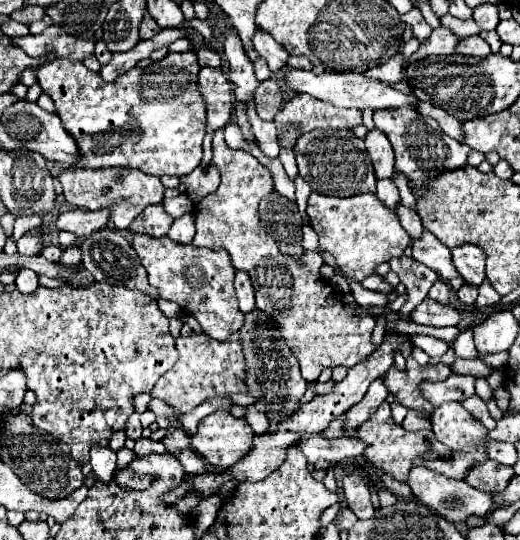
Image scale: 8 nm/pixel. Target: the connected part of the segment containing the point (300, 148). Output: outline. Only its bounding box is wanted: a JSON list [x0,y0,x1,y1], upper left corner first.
[294,129,376,197]

